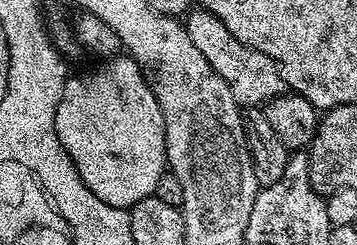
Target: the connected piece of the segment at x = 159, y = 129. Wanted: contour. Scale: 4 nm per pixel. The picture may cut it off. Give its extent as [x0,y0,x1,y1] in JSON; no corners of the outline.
[60,55,168,211]

